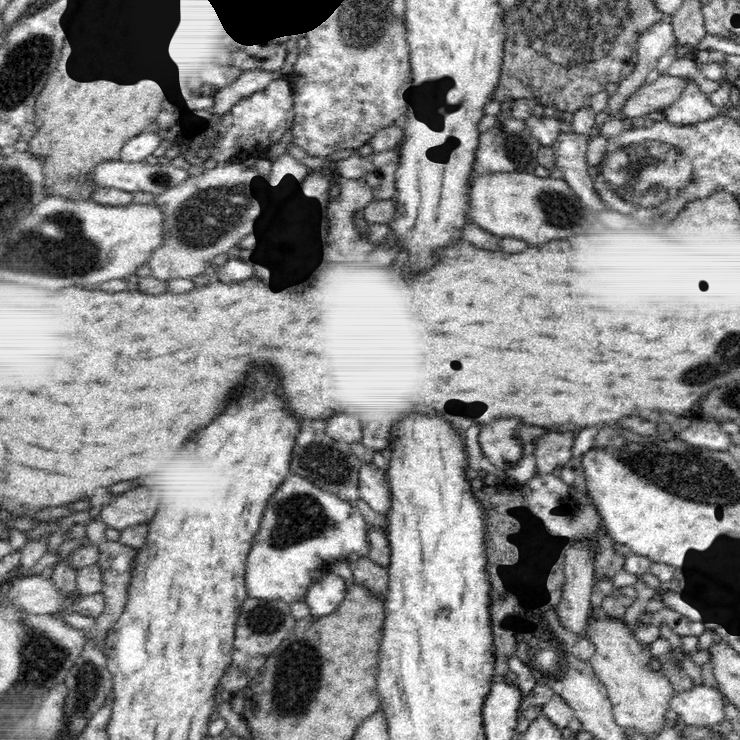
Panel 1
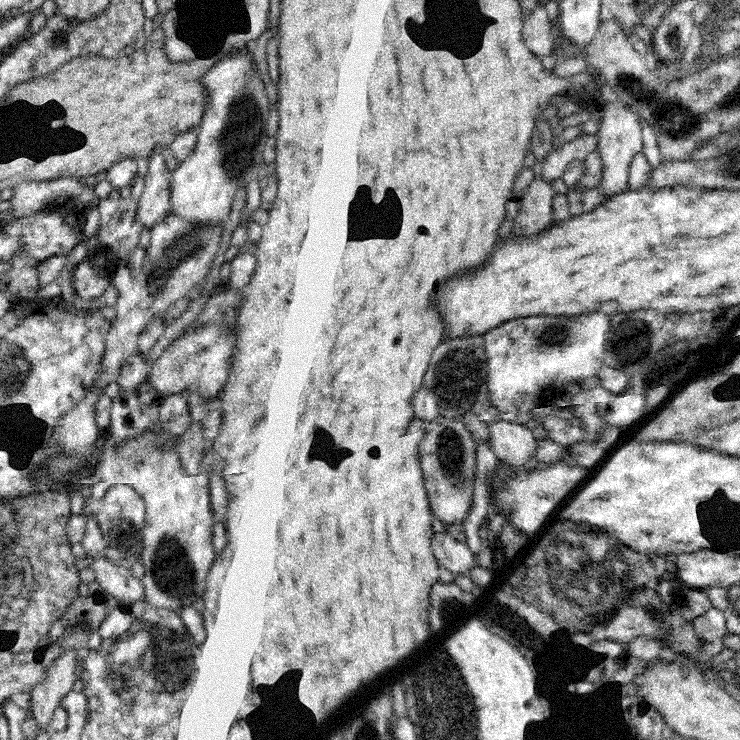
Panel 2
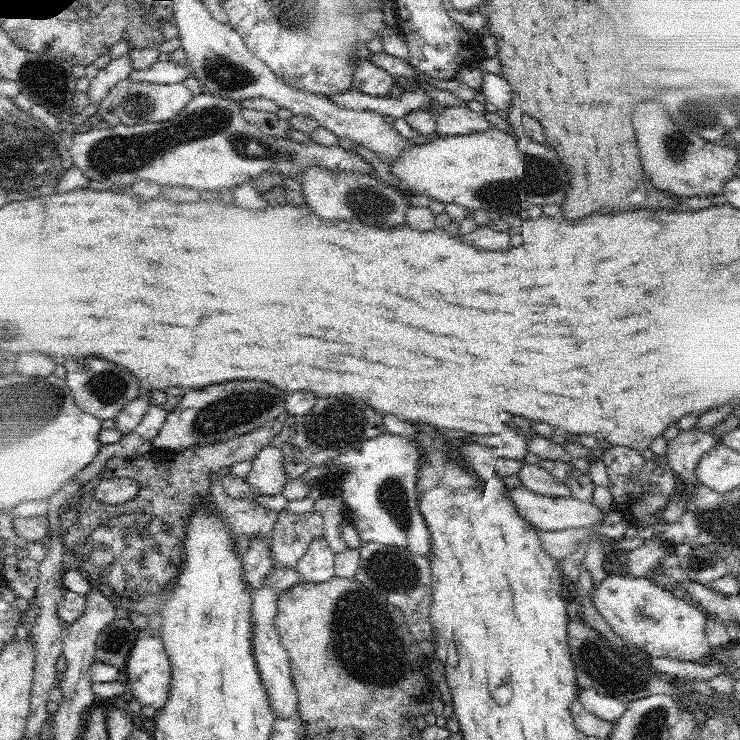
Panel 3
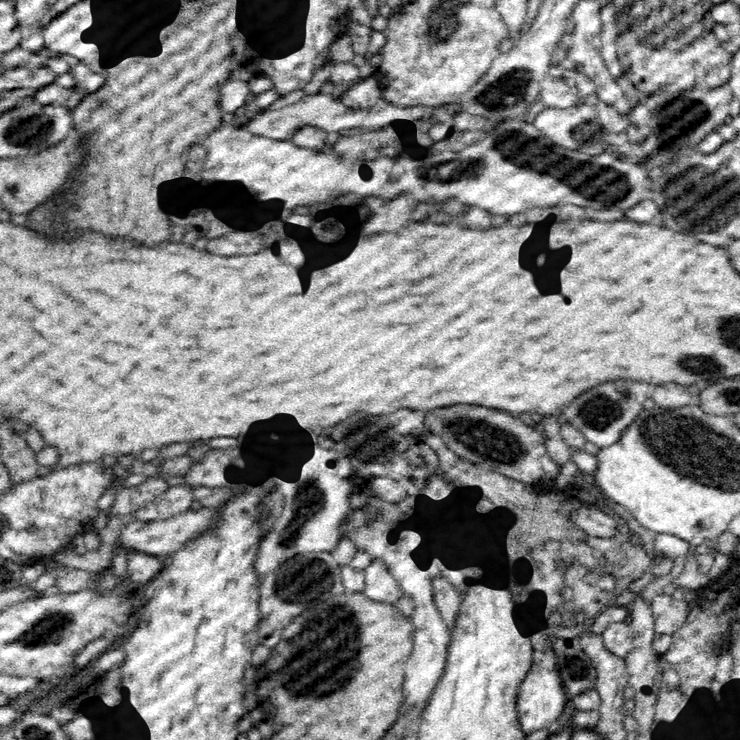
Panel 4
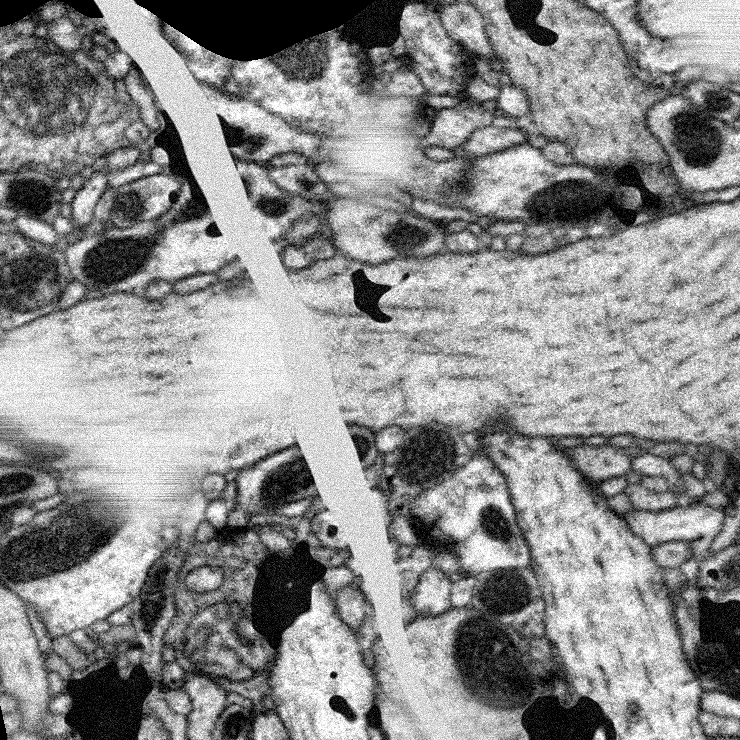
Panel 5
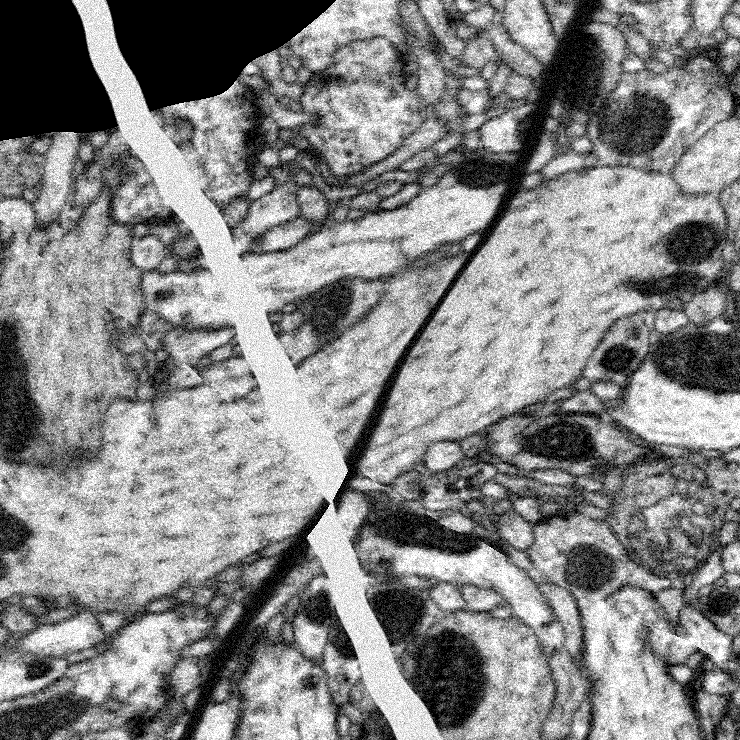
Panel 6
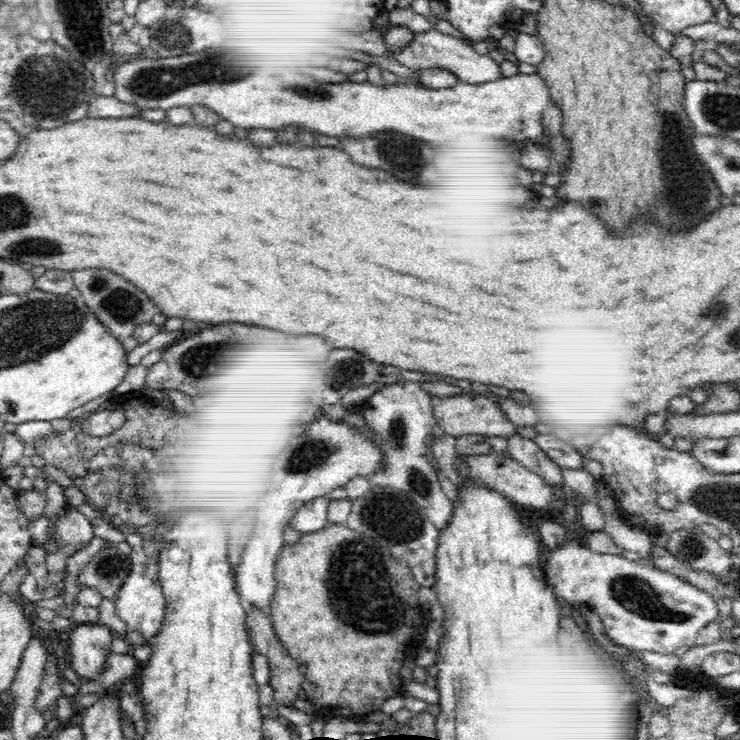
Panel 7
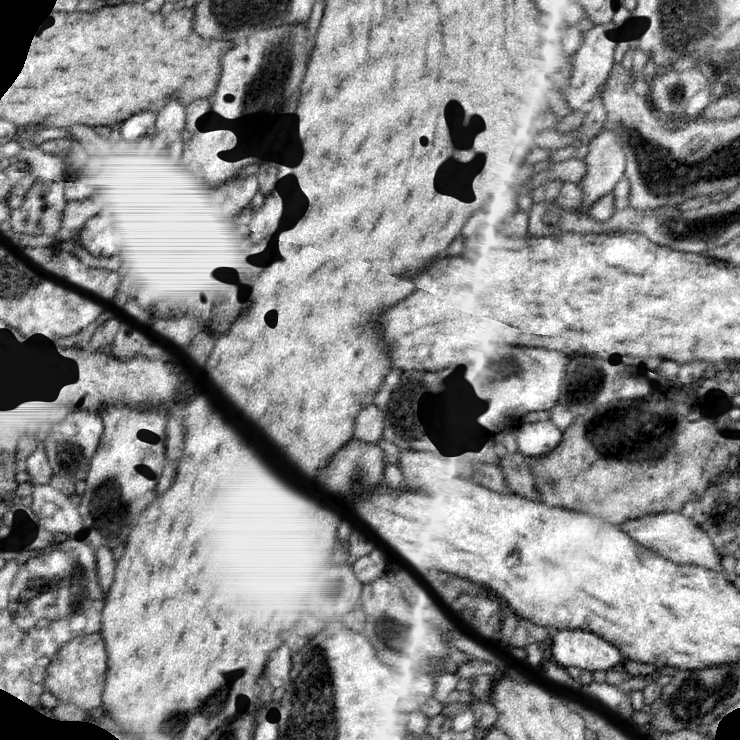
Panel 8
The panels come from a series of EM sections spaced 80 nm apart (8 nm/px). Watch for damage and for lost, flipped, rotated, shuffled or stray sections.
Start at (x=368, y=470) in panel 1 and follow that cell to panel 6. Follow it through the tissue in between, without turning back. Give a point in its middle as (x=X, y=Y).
(x=513, y=528)

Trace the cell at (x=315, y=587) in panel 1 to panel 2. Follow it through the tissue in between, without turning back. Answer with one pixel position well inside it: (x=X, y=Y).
(x=621, y=405)

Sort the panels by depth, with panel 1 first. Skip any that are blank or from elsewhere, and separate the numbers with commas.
1, 8, 2, 5, 3, 4, 7, 6

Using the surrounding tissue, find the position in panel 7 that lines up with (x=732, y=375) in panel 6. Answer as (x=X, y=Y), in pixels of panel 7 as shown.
(x=16, y=347)

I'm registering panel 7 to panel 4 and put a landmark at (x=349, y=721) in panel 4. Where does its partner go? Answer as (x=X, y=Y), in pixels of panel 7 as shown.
(x=328, y=649)

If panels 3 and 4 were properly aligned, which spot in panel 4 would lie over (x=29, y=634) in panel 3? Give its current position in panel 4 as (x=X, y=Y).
(x=660, y=668)

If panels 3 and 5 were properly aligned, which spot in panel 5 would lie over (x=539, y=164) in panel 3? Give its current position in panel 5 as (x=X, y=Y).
(x=570, y=190)

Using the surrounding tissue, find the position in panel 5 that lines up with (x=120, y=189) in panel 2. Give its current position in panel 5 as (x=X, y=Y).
(x=499, y=106)

